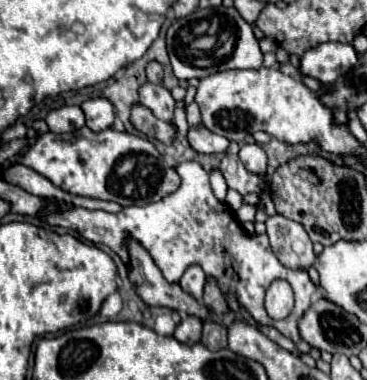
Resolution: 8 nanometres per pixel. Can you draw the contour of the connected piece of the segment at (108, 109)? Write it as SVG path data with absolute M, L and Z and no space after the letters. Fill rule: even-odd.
M88 99L80 105L80 109L84 111L86 115L86 127L92 129L92 131L104 131L112 125L114 121L114 107L108 99Z

